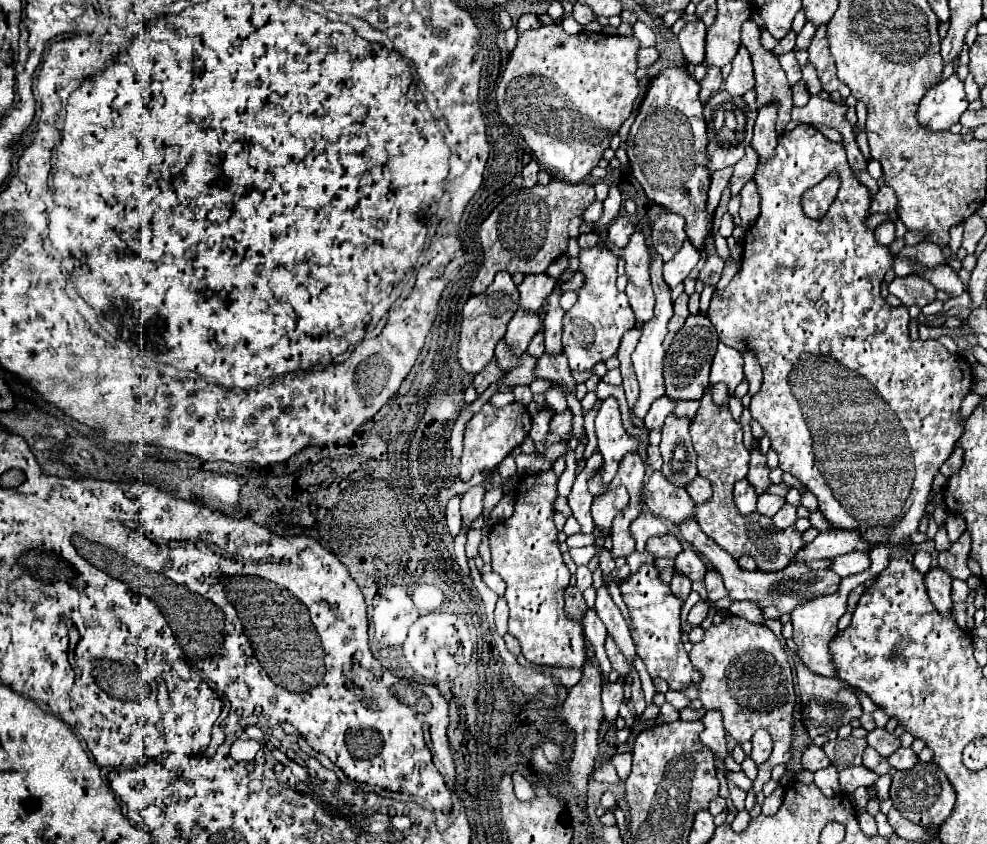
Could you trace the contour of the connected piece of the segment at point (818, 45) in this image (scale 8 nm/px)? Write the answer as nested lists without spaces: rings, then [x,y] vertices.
[[[820,26],[810,42],[810,48],[808,48],[808,54],[810,54],[810,64],[816,68],[818,72],[818,78],[822,82],[822,88],[826,92],[840,92],[842,100],[848,98],[850,90],[836,78],[836,68],[834,68],[834,58],[832,57],[829,44],[824,34],[824,28],[826,26]]]

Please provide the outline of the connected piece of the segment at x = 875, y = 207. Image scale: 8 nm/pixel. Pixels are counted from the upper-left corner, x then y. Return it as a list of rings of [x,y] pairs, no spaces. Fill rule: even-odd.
[[[887,185],[880,187],[871,202],[869,213],[870,215],[876,213],[898,214],[898,202],[894,190]]]

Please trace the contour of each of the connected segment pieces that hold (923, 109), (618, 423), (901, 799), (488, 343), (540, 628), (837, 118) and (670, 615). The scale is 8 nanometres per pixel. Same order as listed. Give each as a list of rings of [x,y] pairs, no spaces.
[[[952,74],[948,80],[938,82],[924,94],[916,118],[926,130],[938,132],[948,130],[952,124],[956,124],[966,108],[968,100],[964,94],[964,84],[956,74]]]
[[[614,396],[602,402],[602,408],[596,416],[596,436],[598,448],[604,456],[604,482],[612,482],[616,476],[618,464],[626,452],[634,452],[636,440],[630,440],[626,428],[622,426],[622,416],[618,410],[618,400]]]
[[[918,762],[912,770],[896,772],[892,776],[890,800],[892,800],[894,808],[906,820],[910,820],[910,822],[914,822],[922,828],[940,828],[954,810],[956,794],[954,794],[954,788],[948,782],[948,778],[944,776],[944,772],[938,766],[934,766],[932,762],[928,762],[928,764]]]
[[[508,272],[496,274],[494,282],[486,288],[486,292],[478,296],[470,296],[462,308],[462,324],[460,324],[460,340],[458,340],[458,364],[466,374],[482,372],[494,356],[494,348],[498,340],[506,334],[506,324],[518,310],[518,290]]]
[[[554,472],[520,478],[514,514],[492,526],[492,570],[506,582],[504,598],[510,608],[508,632],[520,642],[524,658],[532,664],[582,668],[586,660],[582,624],[564,612],[564,590],[570,582],[570,572],[562,562],[562,552],[556,542],[558,530],[552,520],[552,502],[558,496],[556,482]]]
[[[810,96],[808,104],[802,108],[792,108],[792,120],[798,124],[812,124],[812,126],[828,126],[840,132],[842,144],[848,154],[848,164],[852,170],[864,170],[866,160],[856,146],[856,138],[852,132],[850,122],[846,120],[848,106],[846,104],[836,104],[832,100],[822,100],[820,96]]]
[[[642,564],[640,570],[636,574],[632,574],[628,580],[622,582],[620,586],[620,592],[622,592],[622,598],[630,610],[630,618],[632,618],[632,638],[634,638],[634,644],[636,644],[636,652],[638,656],[644,660],[646,668],[648,668],[648,674],[652,678],[664,678],[672,690],[682,690],[688,682],[698,682],[700,680],[700,674],[698,670],[692,666],[690,658],[688,658],[688,652],[684,650],[682,646],[682,628],[680,628],[680,608],[682,608],[682,600],[678,600],[672,592],[670,592],[670,586],[666,586],[662,580],[660,580],[660,572],[652,566],[652,564]]]

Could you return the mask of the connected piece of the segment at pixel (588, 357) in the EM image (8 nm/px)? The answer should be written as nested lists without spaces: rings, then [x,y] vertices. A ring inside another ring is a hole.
[[[596,244],[594,248],[582,248],[578,258],[584,284],[578,290],[576,304],[564,314],[562,342],[570,370],[592,370],[594,364],[604,362],[616,354],[620,338],[628,328],[636,326],[636,318],[626,294],[616,288],[618,256],[608,246]]]

